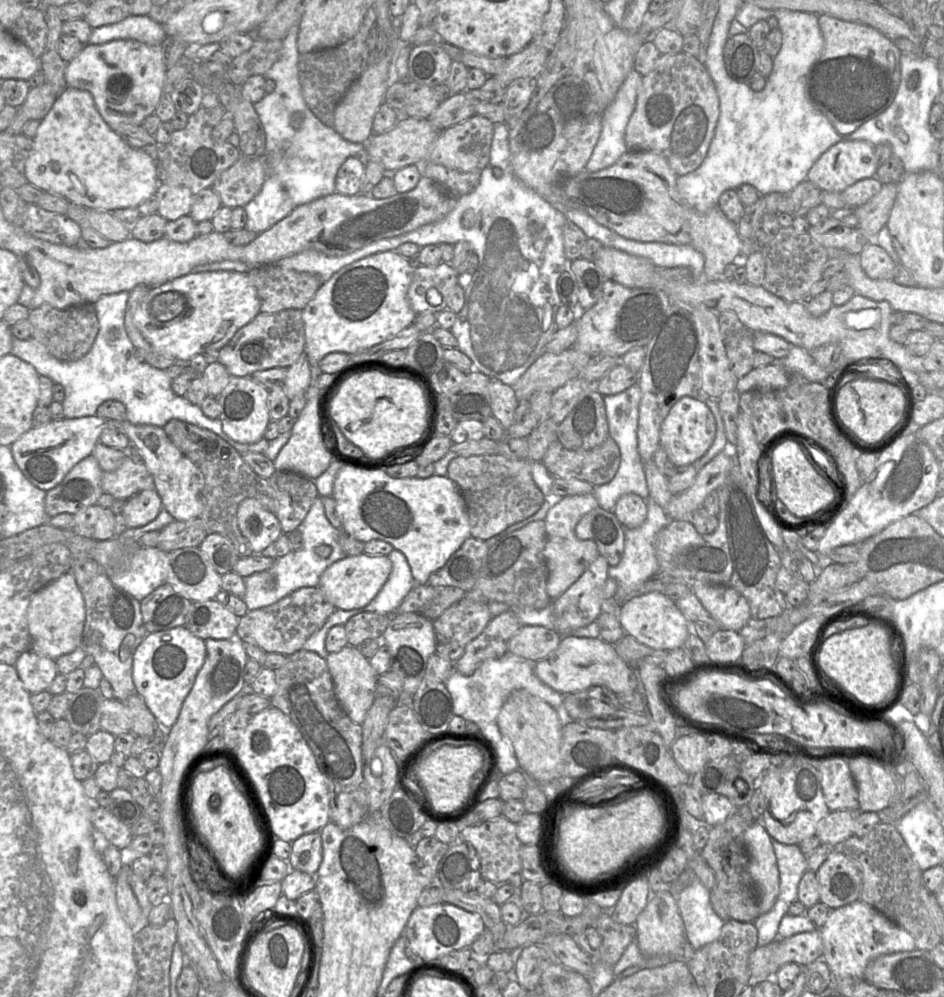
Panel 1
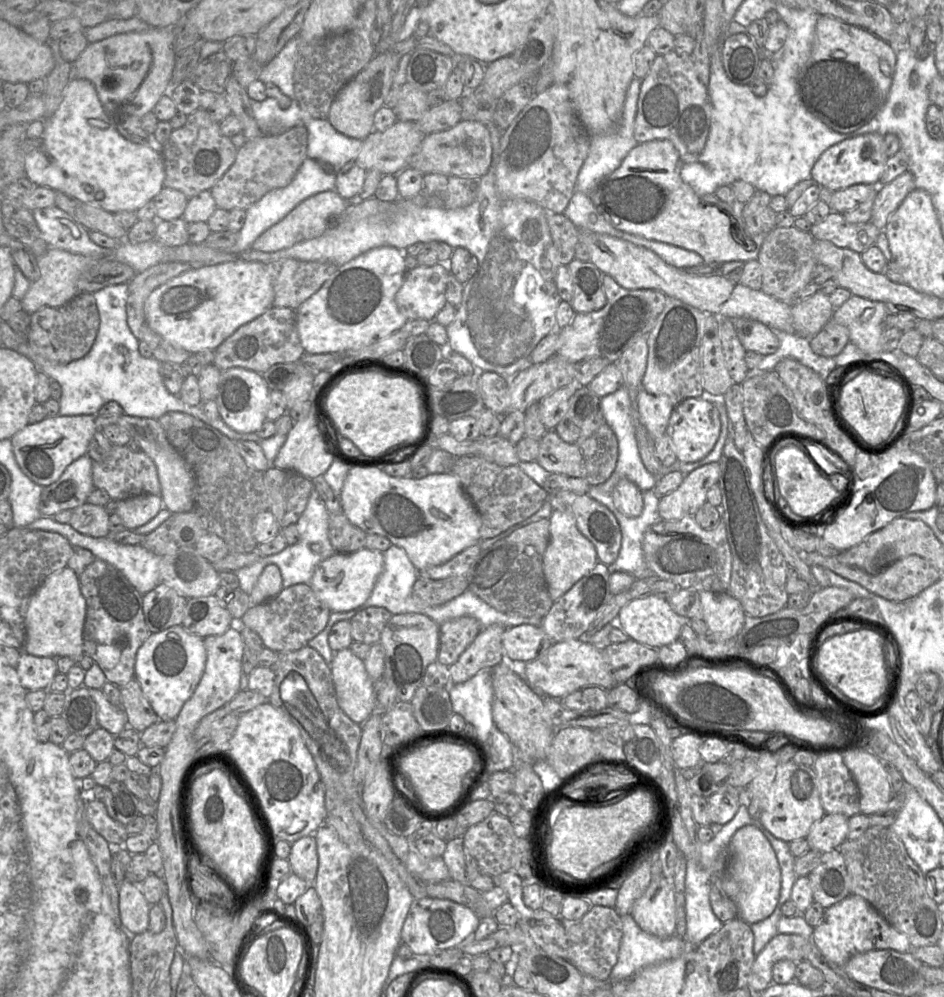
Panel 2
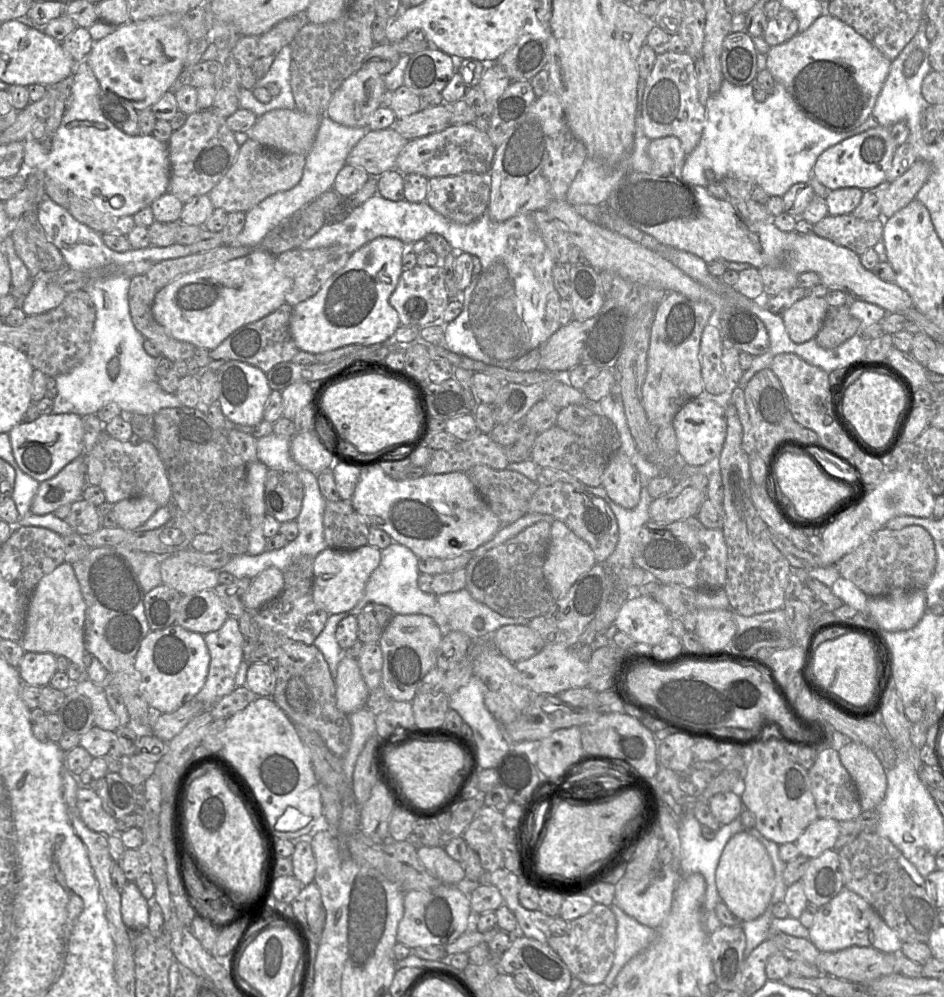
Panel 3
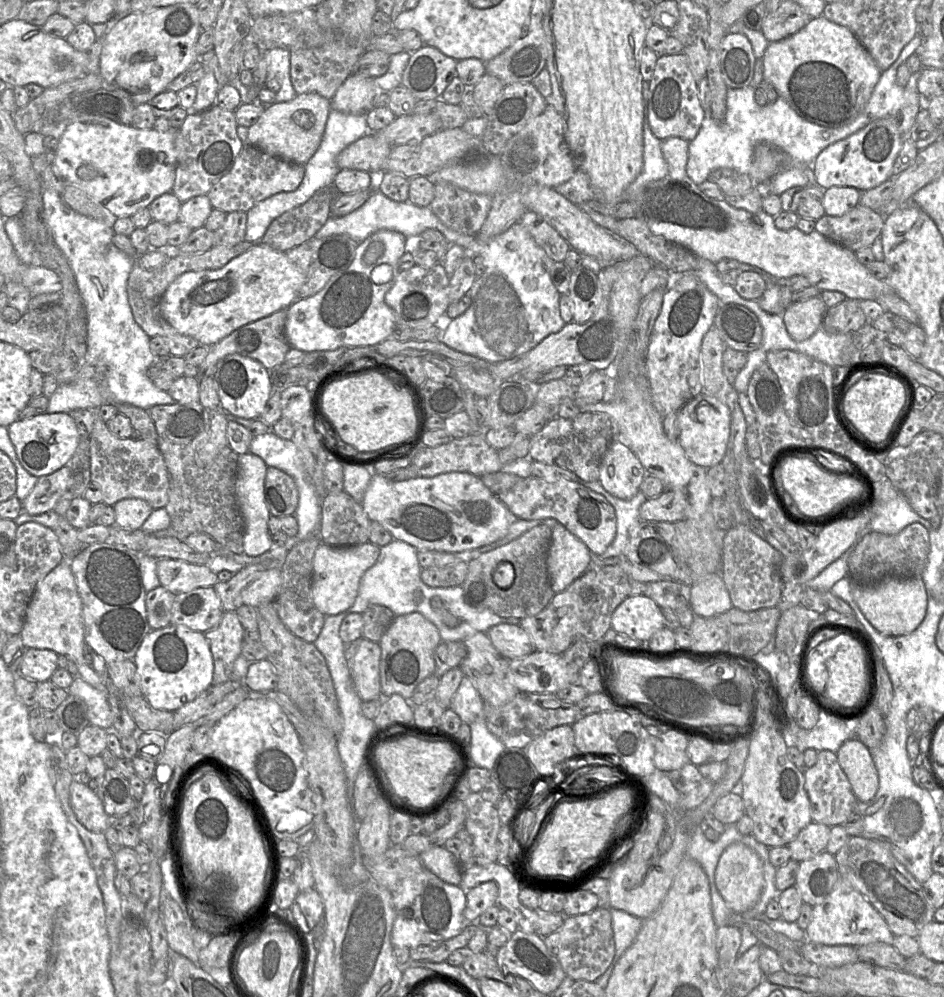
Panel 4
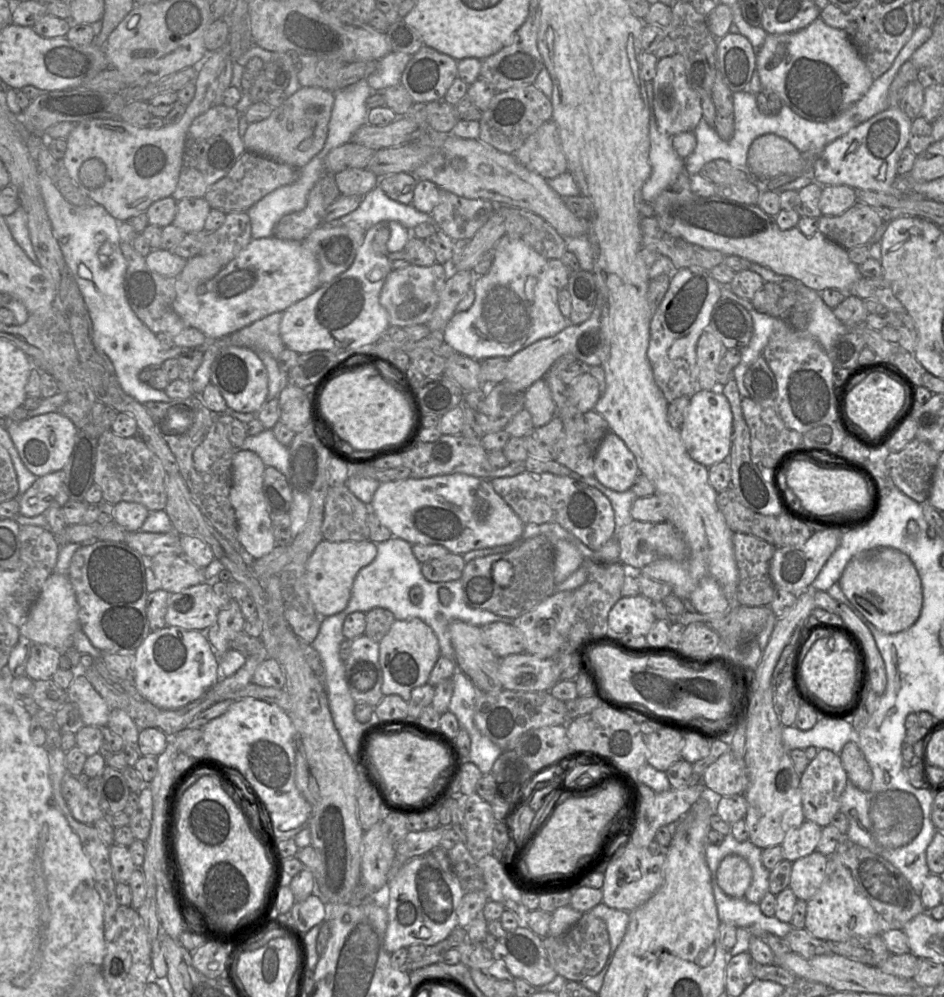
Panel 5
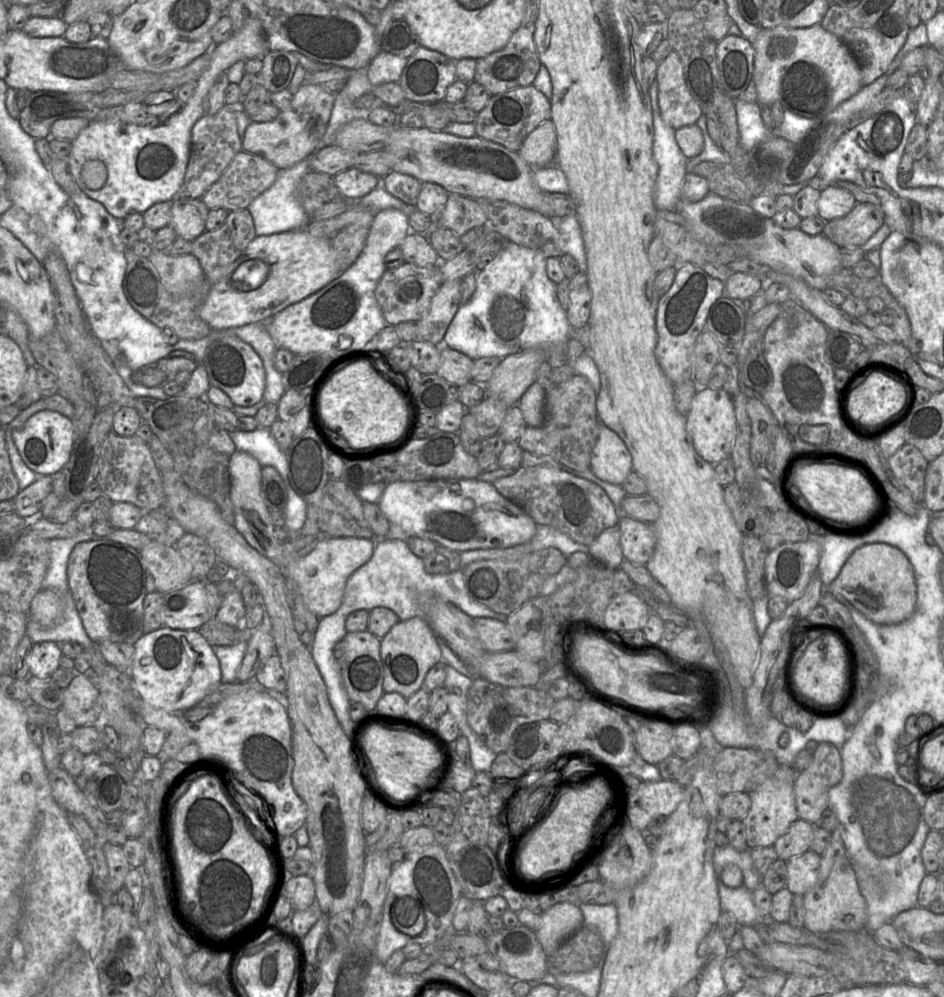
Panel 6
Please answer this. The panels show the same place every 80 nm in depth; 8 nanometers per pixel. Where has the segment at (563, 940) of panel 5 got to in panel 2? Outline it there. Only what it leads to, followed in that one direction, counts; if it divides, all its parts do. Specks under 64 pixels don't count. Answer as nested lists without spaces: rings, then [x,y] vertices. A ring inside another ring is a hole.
[[[591,906],[589,911],[579,920],[583,928],[584,940],[571,943],[567,949],[567,960],[582,975],[589,975],[600,981],[608,981],[610,973],[617,963],[620,944],[623,936],[621,916],[612,907]]]

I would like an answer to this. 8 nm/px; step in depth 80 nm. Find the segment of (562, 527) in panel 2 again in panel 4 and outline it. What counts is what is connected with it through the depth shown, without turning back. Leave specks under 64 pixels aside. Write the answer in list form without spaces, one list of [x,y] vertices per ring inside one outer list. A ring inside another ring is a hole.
[[[562,524],[552,529],[547,568],[554,593],[565,590],[589,567],[592,554],[587,546]]]

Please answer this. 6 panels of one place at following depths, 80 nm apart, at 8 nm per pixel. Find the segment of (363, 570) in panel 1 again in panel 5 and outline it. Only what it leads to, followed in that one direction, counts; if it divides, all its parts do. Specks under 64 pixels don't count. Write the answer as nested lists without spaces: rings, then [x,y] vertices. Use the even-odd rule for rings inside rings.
[[[323,539],[306,563],[306,589],[319,617],[342,612],[348,605],[358,572],[377,555],[377,544],[371,540],[330,542]]]

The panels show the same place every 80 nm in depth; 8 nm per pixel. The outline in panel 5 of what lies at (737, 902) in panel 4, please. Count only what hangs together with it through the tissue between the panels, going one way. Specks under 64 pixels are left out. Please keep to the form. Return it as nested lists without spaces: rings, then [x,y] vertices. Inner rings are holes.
[[[728,855],[717,870],[717,882],[728,896],[742,898],[752,881],[752,868],[747,860],[739,855]]]

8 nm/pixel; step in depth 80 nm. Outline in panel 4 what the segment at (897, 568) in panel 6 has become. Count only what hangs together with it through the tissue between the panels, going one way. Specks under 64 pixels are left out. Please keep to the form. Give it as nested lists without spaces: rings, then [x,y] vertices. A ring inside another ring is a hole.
[[[892,573],[877,577],[864,577],[849,574],[852,583],[852,595],[862,613],[873,627],[886,636],[903,636],[918,628],[926,616],[927,591],[920,576],[894,577]]]

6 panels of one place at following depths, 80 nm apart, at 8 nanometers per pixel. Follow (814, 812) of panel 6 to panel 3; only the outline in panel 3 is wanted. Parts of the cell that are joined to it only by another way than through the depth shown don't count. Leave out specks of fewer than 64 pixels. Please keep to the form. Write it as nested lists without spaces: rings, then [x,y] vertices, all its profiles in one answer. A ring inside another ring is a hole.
[[[832,747],[819,749],[815,763],[808,769],[808,775],[819,818],[831,818],[841,822],[859,816],[862,809],[858,793],[849,773],[840,761],[837,750]]]

